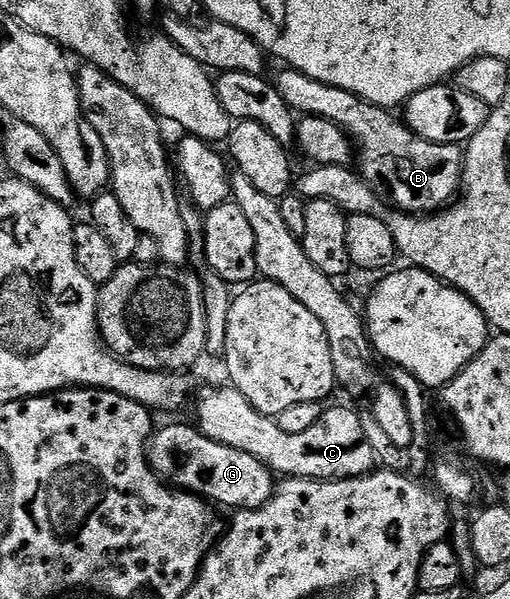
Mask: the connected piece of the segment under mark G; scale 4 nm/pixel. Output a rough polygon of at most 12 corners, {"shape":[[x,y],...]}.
{"shape":[[167,426],[149,443],[160,478],[235,512],[271,499],[276,475],[249,452]]}

